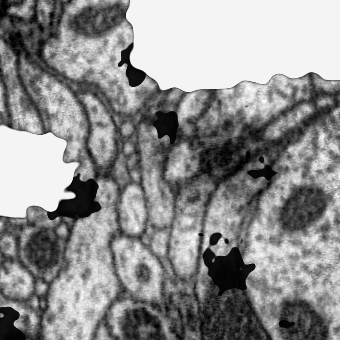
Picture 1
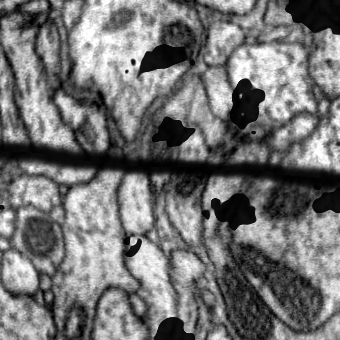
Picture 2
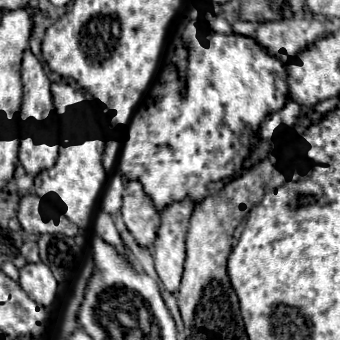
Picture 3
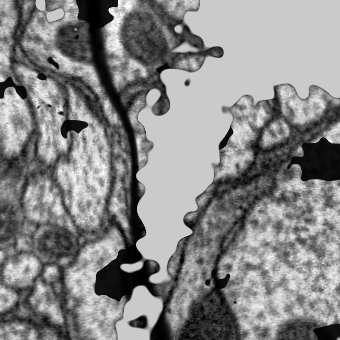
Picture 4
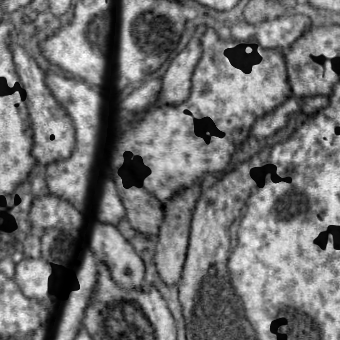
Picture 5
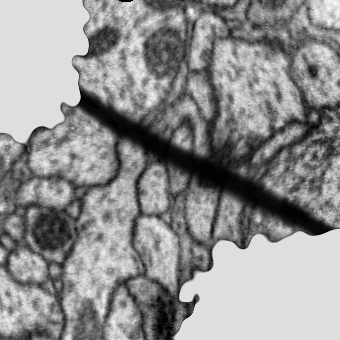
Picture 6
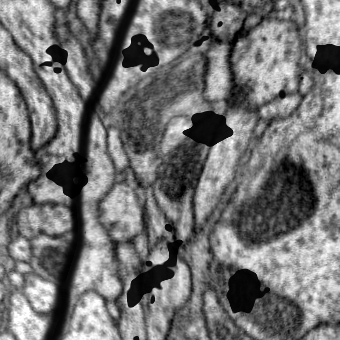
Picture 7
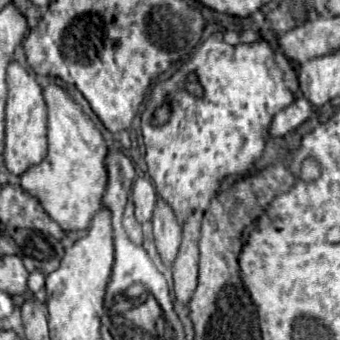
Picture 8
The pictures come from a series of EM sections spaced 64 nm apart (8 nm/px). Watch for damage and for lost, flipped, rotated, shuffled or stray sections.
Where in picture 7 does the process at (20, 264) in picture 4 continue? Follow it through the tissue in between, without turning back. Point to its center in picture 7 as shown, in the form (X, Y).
(43, 295)

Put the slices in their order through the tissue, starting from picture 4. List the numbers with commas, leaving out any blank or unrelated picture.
4, 8, 3, 5, 1, 6, 2, 7

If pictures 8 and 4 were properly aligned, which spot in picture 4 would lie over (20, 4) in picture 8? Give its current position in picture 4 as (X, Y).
(10, 0)

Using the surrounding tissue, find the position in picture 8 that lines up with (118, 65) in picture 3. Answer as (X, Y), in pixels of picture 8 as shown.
(106, 59)

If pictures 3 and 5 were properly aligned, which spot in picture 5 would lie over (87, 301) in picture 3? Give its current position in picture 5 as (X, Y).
(87, 306)

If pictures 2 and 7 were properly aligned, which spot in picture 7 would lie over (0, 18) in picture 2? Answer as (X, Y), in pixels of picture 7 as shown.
(6, 5)

